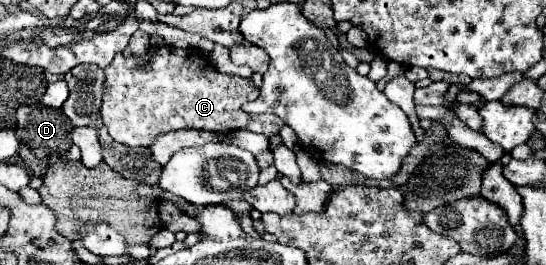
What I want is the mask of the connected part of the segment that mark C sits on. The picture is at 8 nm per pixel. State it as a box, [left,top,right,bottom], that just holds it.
[99,46,285,148]

